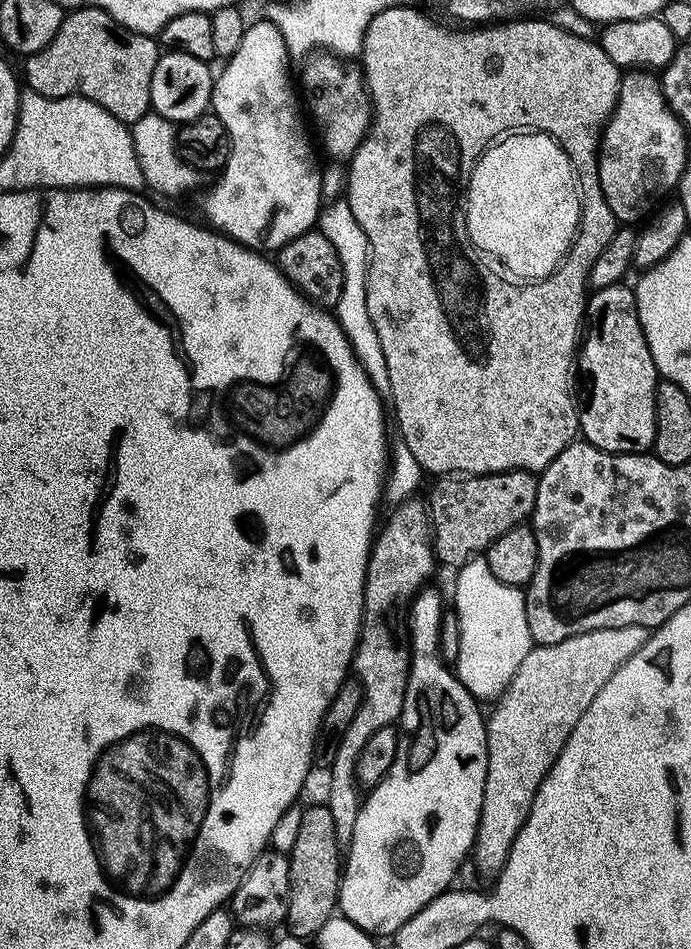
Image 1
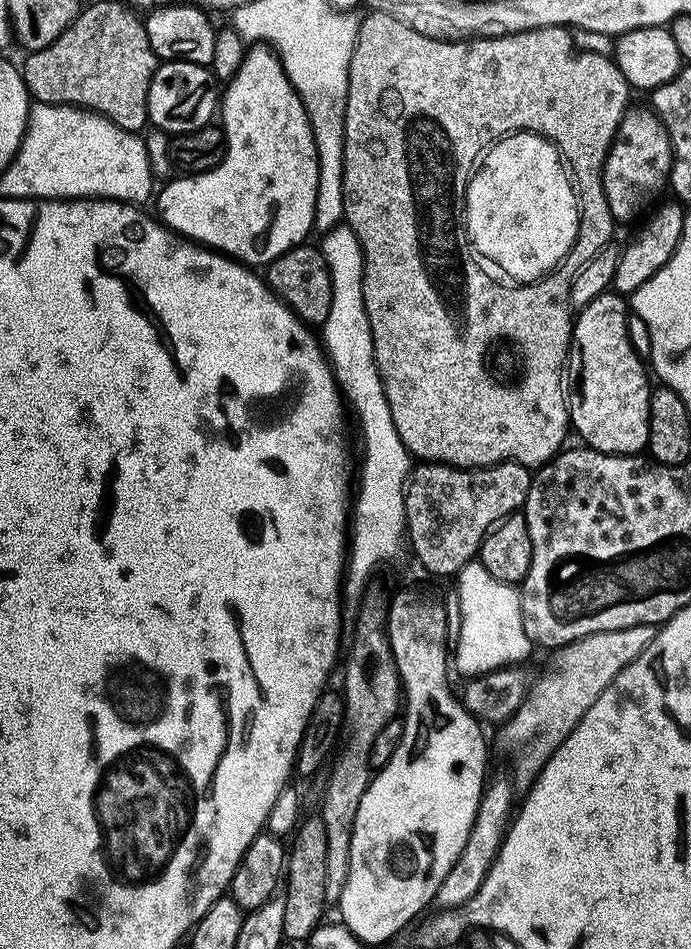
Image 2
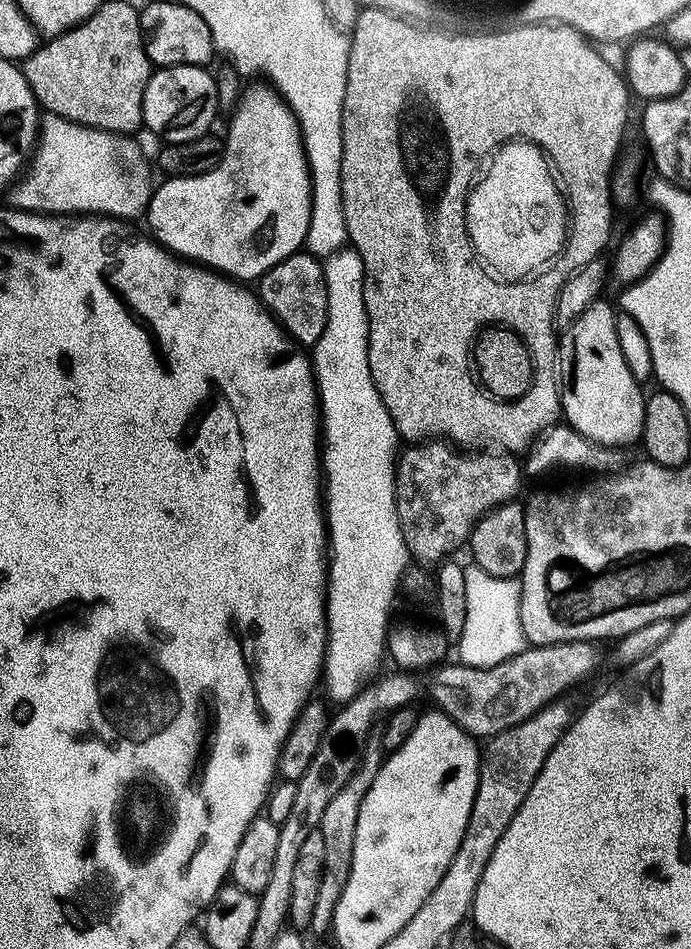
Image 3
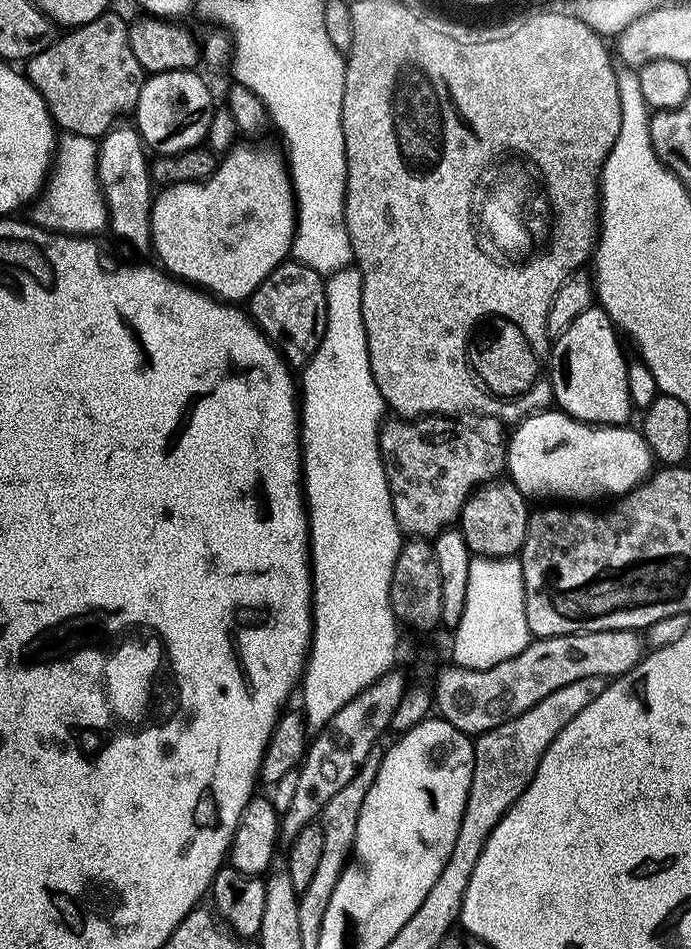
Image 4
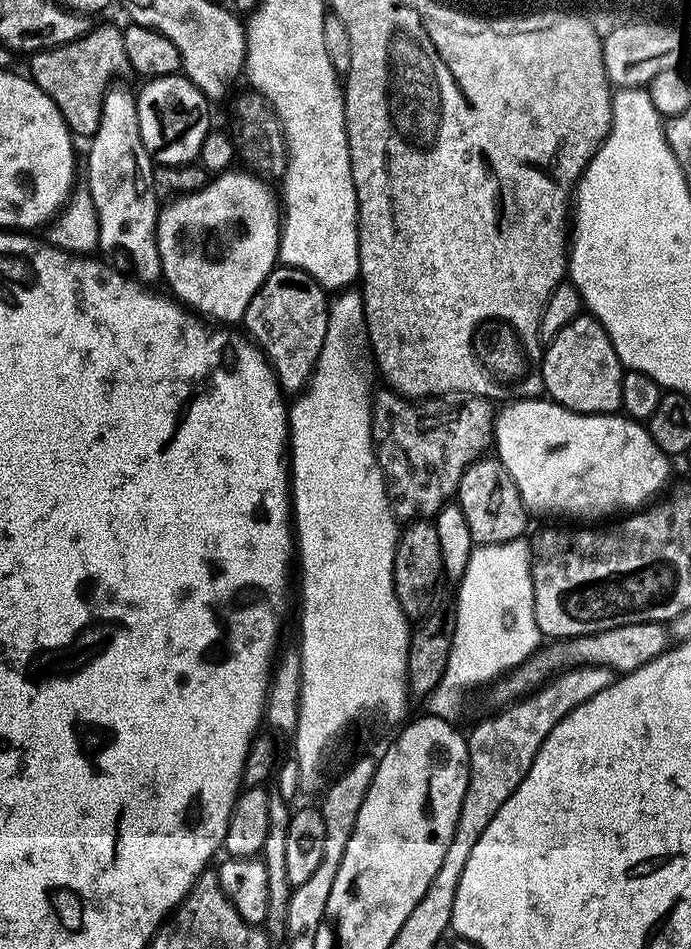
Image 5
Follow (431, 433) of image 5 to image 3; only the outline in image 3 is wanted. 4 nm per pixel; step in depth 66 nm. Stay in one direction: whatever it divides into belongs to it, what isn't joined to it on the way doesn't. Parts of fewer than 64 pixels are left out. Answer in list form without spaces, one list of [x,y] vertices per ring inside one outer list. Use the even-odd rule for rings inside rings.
[[[439,438],[407,447],[395,463],[398,524],[410,556],[424,566],[439,565],[455,548],[463,549],[472,527],[499,504],[515,501],[520,483],[526,480],[521,461],[512,454],[461,450]]]

